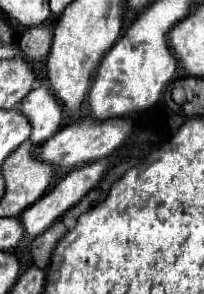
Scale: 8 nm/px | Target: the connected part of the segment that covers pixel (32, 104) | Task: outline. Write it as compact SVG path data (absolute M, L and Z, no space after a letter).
M44 85L38 89L32 89L22 99L22 113L30 119L30 125L32 125L30 139L34 143L44 143L46 139L50 139L60 129L64 119L62 103Z

